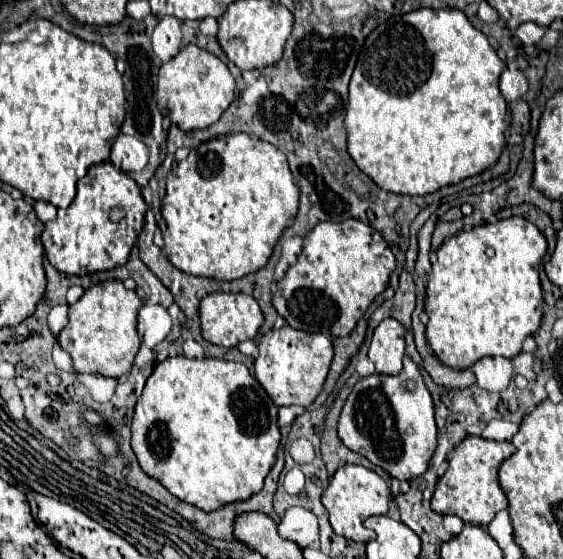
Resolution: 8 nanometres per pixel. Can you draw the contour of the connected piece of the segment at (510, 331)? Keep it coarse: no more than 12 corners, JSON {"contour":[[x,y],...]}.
{"contour":[[505,218],[441,244],[427,342],[513,358],[543,316],[545,236]]}

